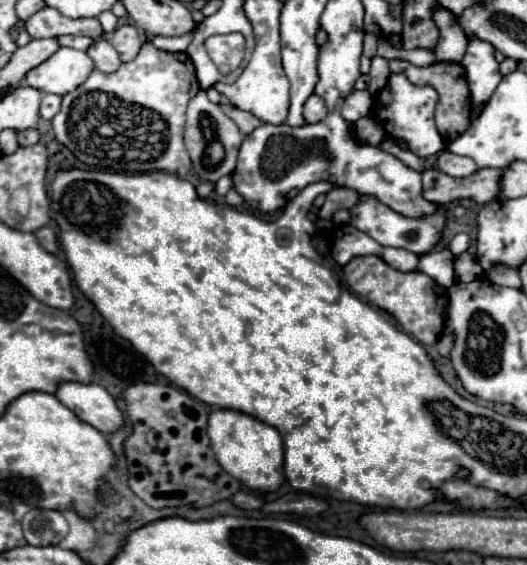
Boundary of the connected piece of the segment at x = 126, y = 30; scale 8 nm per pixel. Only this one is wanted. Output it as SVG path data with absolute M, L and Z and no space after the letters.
M128 24L128 26L120 26L118 30L114 30L110 42L118 50L120 60L122 62L130 62L140 52L140 48L146 42L146 38L144 38L144 34L136 26Z

